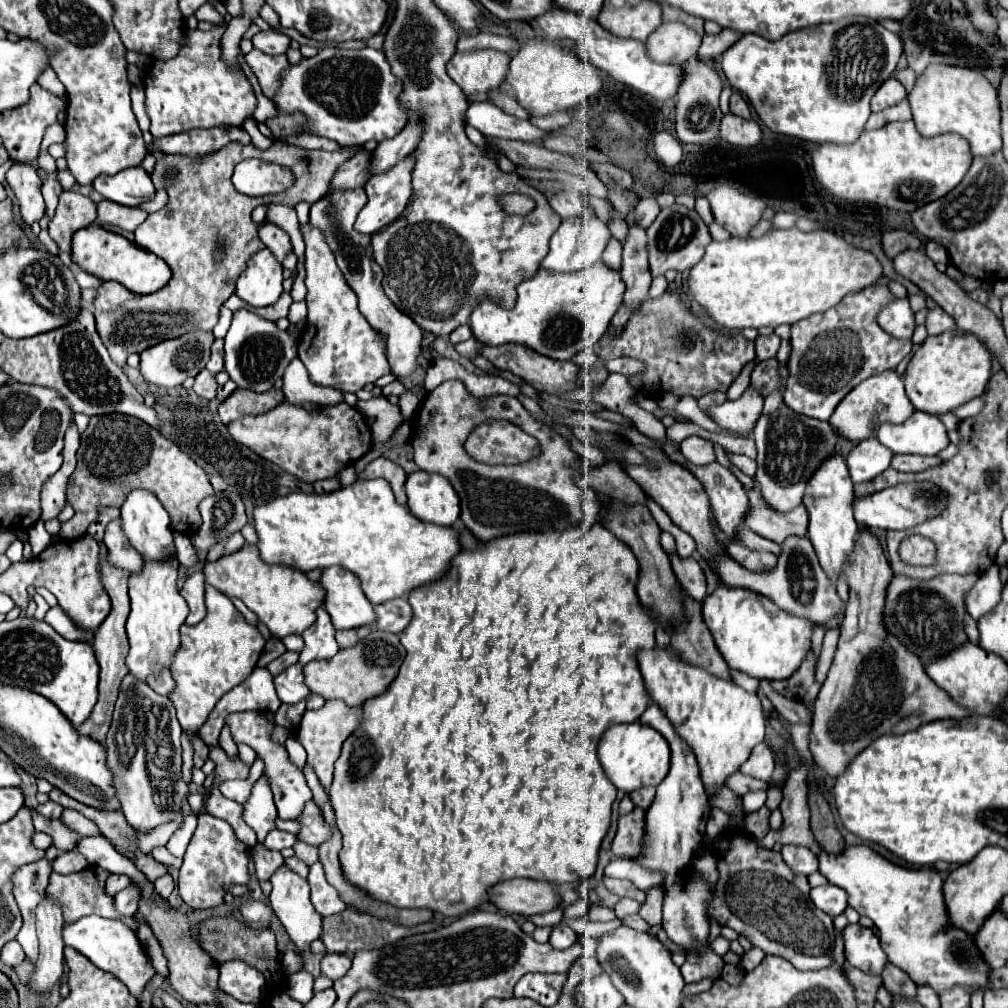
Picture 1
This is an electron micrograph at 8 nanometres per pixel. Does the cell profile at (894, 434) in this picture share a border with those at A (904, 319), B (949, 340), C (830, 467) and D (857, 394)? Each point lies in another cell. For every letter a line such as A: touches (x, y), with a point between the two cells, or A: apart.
A: apart
B: touches (927, 412)
C: apart
D: touches (891, 423)

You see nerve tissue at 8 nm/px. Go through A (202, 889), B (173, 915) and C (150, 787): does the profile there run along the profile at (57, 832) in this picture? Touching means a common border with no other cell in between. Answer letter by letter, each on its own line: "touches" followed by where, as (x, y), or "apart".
A: apart
B: apart
C: apart

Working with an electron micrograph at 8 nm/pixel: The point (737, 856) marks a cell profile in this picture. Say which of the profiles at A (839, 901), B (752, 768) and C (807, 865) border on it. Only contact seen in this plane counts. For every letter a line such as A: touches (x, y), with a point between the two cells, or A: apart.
A: touches (818, 907)
B: apart
C: touches (791, 867)

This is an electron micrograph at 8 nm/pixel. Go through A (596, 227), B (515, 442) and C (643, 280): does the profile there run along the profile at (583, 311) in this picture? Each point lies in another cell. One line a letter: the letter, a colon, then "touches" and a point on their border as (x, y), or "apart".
A: touches (569, 271)
B: apart
C: touches (625, 284)

